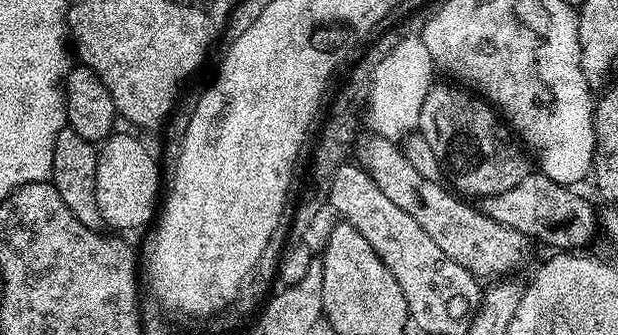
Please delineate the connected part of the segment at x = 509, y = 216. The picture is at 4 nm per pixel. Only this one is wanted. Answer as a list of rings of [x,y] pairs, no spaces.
[[[527,172],[516,188],[481,199],[480,209],[492,220],[508,228],[516,228],[516,232],[525,234],[535,243],[551,246],[551,251],[578,252],[589,247],[586,245],[590,237],[600,230],[599,211],[594,211],[589,200],[581,198],[578,192],[577,189],[556,184],[556,180],[548,180],[548,176],[540,172]]]

